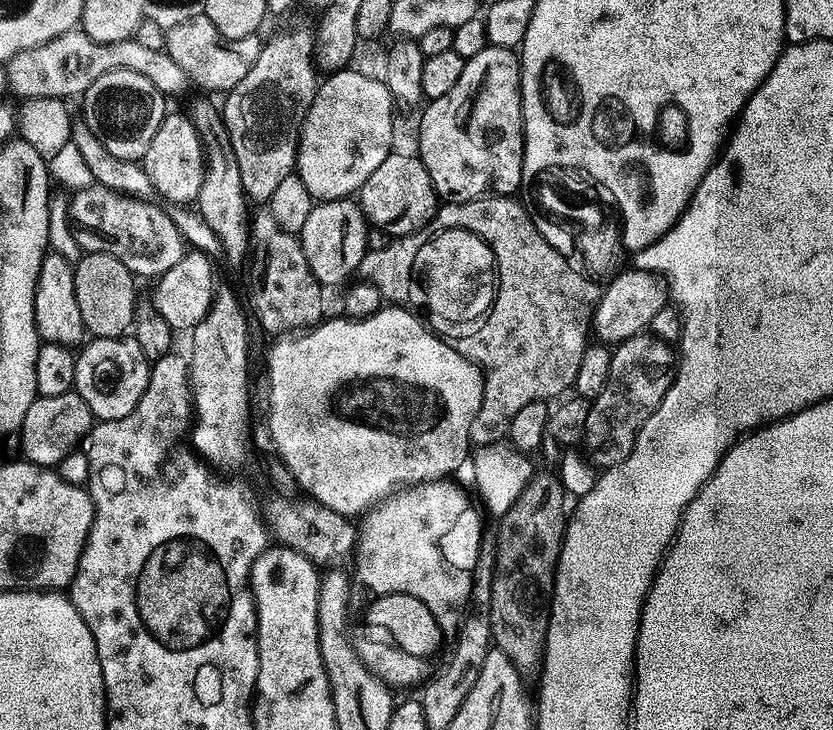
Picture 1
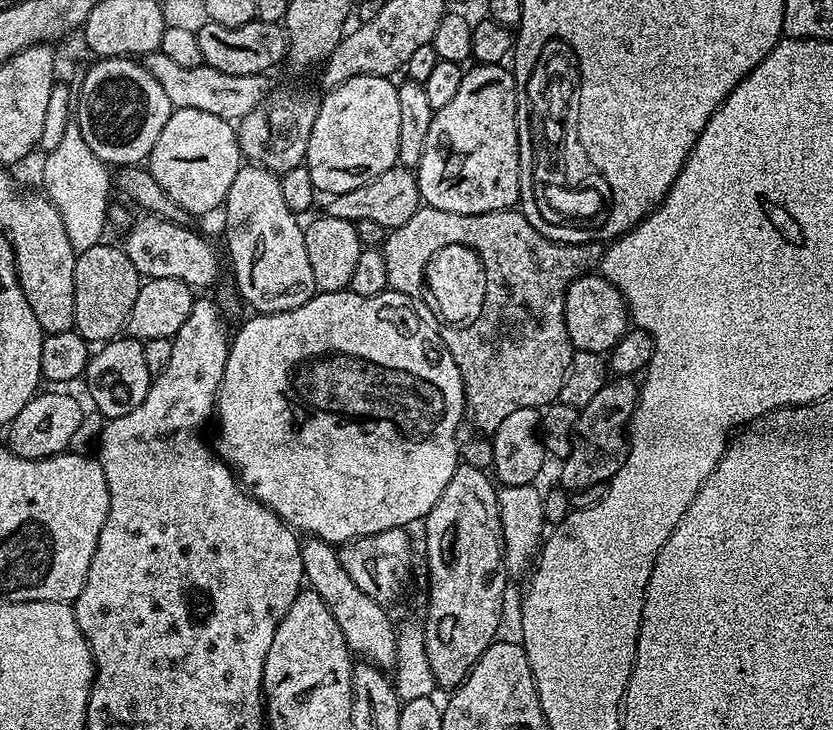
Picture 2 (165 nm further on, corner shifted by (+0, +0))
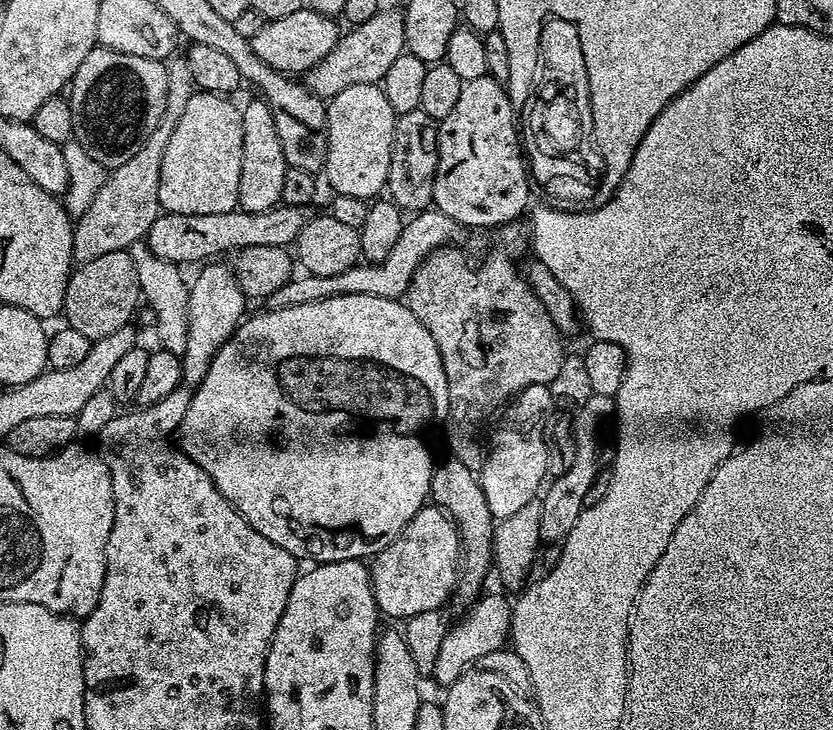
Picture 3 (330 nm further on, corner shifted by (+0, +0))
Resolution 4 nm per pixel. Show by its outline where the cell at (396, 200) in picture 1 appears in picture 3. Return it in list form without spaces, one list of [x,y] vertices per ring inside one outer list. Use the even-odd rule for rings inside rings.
[[[281,203],[269,212],[246,212],[233,210],[226,214],[174,214],[164,212],[150,226],[146,235],[148,249],[158,258],[166,258],[166,262],[187,266],[199,265],[213,258],[224,258],[224,255],[235,254],[242,248],[250,246],[274,246],[288,248],[295,245],[298,234],[302,234],[302,226],[312,220],[314,208],[306,206],[290,206]]]

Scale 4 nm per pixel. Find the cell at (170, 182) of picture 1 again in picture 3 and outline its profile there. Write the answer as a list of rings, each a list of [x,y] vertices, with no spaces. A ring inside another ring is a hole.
[[[196,90],[187,103],[186,110],[182,113],[182,118],[178,121],[178,126],[174,129],[174,134],[167,143],[165,158],[162,160],[161,170],[161,190],[160,207],[164,212],[174,214],[226,214],[233,211],[239,205],[238,198],[238,178],[242,178],[242,112],[239,107],[235,108],[231,104],[227,95],[219,92],[202,92]]]

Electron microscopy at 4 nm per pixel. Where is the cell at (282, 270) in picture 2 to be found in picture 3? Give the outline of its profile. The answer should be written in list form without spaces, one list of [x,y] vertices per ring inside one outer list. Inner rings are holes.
[[[256,98],[242,108],[242,178],[238,178],[239,207],[246,212],[269,212],[281,203],[282,181],[288,169],[278,138],[274,114],[263,98]]]

